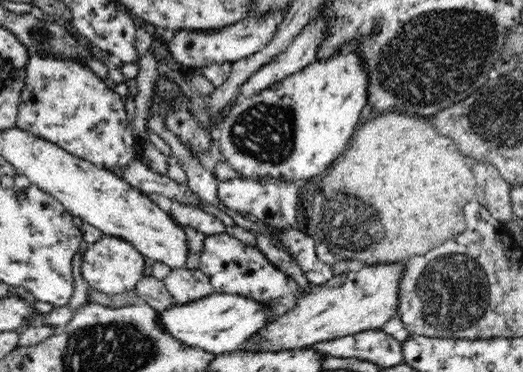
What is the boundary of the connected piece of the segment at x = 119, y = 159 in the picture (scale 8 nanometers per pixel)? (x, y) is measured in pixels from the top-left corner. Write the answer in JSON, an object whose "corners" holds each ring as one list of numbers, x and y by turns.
{"corners":[[31,52,30,55,31,57,28,61,24,90,22,91,21,103,18,108,17,115,16,126,20,128,20,130,26,131,38,138,44,139,45,141,59,145,68,153,91,161,95,166,106,168,107,170,116,173,116,175,120,168,125,168,132,160,138,159,138,153,141,150,141,143,135,141,135,137,132,131,132,123,128,124,126,110,124,110,125,106,121,96,118,93,115,93,112,91,112,89,108,89,108,87,106,87,104,84,104,80,100,79,100,77,97,77,97,75,93,73,88,66,82,66,80,63,74,60,68,60,68,58,56,58,56,56,40,56,39,53]]}

